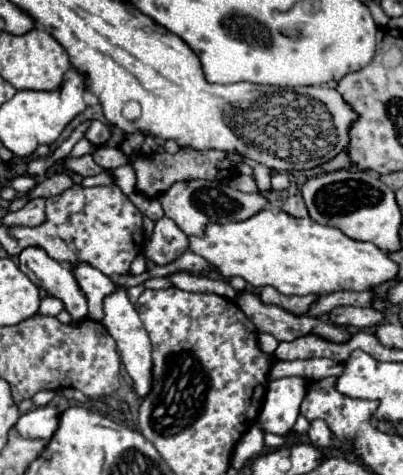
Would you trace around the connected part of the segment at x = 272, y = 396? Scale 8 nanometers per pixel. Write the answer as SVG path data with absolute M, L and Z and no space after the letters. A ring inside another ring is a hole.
M286 376L280 380L272 380L266 388L266 400L262 412L258 416L256 426L262 432L272 434L288 434L300 416L300 404L306 396L308 384L298 376Z

